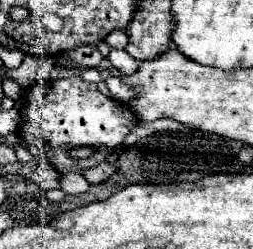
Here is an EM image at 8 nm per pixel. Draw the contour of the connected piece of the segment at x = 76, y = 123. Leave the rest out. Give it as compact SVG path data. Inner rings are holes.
M79 77L37 83L29 91L31 91L29 93L31 103L29 109L23 111L23 122L17 131L18 135L25 143L43 151L59 173L81 171L99 165L115 147L119 147L125 141L129 131L137 125L137 119L127 105L115 99L107 99L105 95L99 93L95 83L87 83ZM33 101L43 103L33 105ZM83 145L95 149L95 153L89 159L71 159L67 155L71 147L83 147Z

